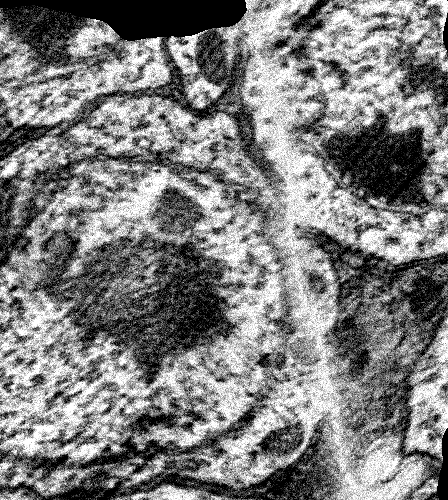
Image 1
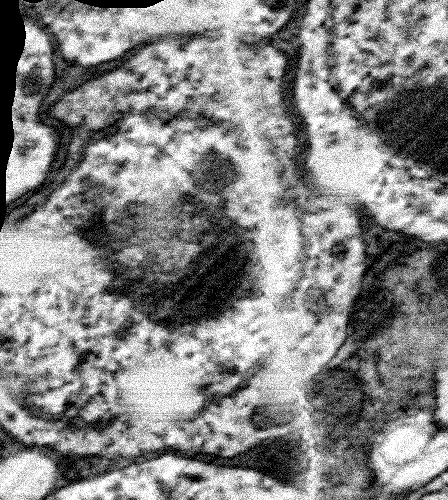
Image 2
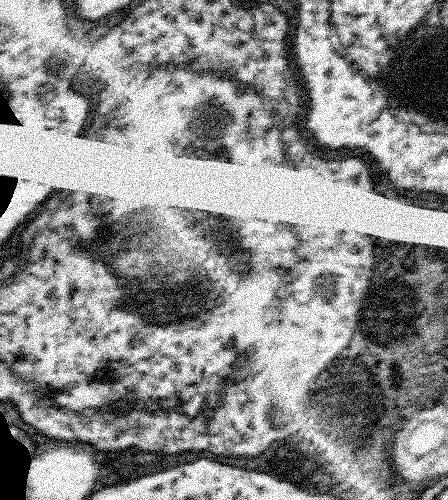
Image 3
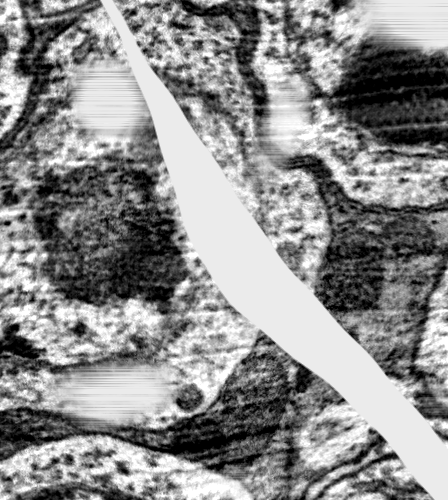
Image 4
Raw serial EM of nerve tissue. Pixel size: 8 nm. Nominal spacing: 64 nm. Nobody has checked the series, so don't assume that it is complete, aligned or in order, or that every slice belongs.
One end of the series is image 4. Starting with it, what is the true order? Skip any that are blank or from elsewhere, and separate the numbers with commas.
4, 3, 2, 1

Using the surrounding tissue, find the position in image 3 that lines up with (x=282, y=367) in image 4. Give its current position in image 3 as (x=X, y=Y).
(x=372, y=373)

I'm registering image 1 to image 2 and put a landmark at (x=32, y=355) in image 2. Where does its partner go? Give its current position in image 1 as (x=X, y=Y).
(x=4, y=404)

